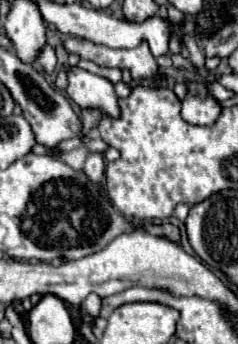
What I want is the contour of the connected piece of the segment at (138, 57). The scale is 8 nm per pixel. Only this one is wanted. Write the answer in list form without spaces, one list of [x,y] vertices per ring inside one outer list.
[[[68,37],[64,41],[64,49],[68,53],[76,53],[80,59],[94,61],[96,65],[128,69],[134,79],[154,77],[154,73],[156,73],[156,61],[154,61],[152,53],[148,51],[146,43],[142,43],[136,49],[110,49],[104,45],[88,43],[86,39]]]

